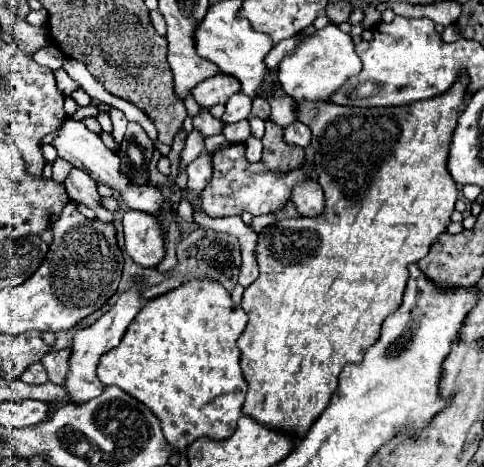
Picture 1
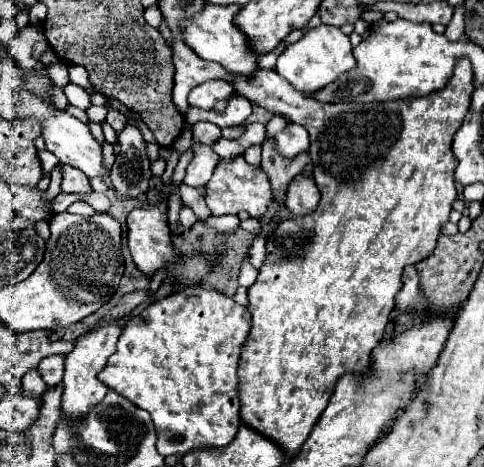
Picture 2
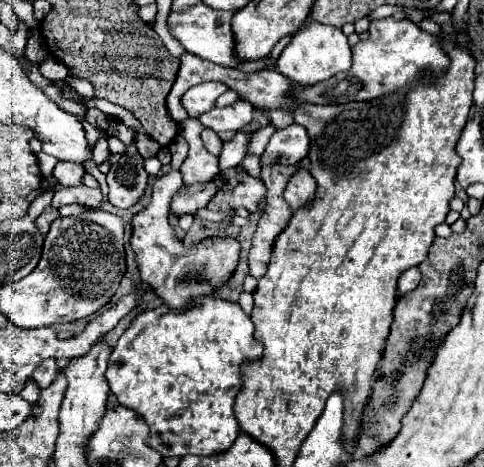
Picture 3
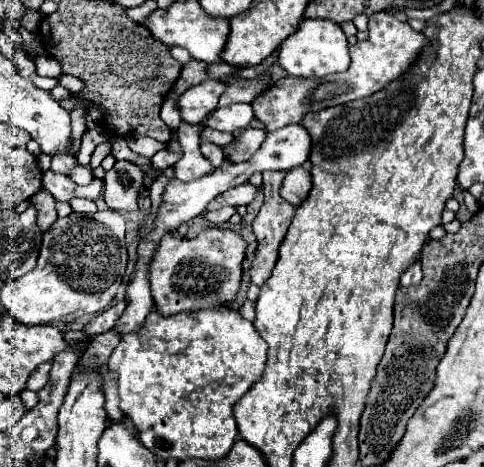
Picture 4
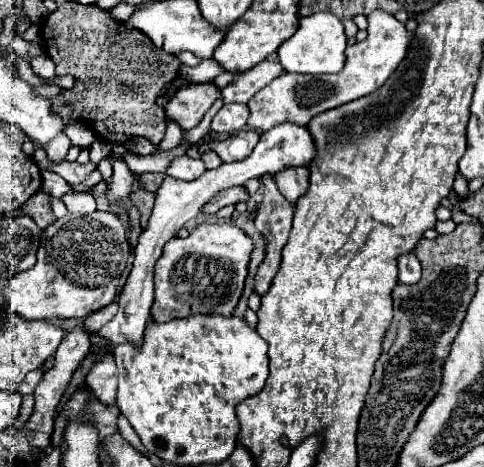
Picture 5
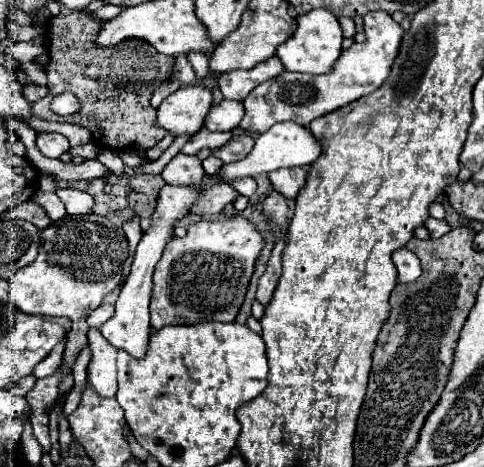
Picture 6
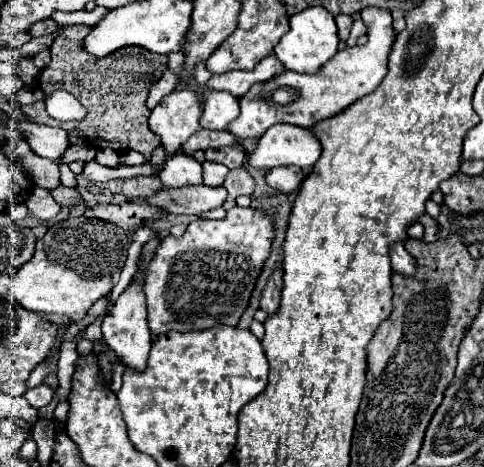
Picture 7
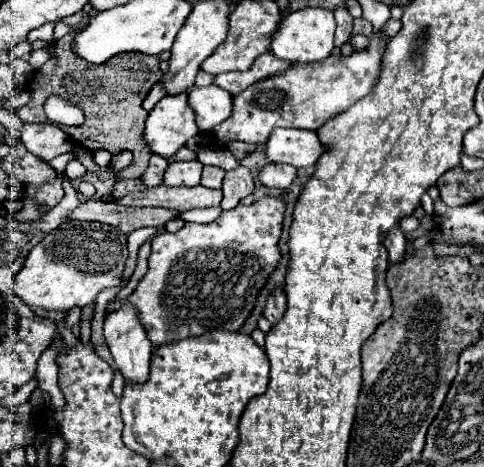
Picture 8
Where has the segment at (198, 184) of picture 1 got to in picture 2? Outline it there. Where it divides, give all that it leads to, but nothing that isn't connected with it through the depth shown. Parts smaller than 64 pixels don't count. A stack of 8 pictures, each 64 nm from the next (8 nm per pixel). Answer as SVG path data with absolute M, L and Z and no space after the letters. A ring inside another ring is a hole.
M194 142L194 158L186 168L184 184L194 186L194 188L204 188L208 184L208 180L212 178L212 172L216 168L218 160L220 160L218 154L214 154L214 150L210 146Z

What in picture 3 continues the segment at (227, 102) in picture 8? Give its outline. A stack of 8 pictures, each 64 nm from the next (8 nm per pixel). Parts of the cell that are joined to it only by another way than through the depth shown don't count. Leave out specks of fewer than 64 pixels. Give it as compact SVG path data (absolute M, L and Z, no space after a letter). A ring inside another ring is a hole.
M236 100L232 106L226 108L212 108L198 116L200 124L222 132L222 130L242 130L252 120L252 104L246 100Z

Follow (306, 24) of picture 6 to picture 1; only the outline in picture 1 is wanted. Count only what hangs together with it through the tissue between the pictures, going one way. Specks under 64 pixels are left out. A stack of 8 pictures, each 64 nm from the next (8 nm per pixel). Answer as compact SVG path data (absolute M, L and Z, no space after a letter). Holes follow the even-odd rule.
M330 24L308 40L304 40L290 56L286 56L278 70L280 70L280 84L288 96L298 102L330 102L332 94L338 92L348 78L360 72L362 64L354 50L354 42L350 34L344 34L338 26Z

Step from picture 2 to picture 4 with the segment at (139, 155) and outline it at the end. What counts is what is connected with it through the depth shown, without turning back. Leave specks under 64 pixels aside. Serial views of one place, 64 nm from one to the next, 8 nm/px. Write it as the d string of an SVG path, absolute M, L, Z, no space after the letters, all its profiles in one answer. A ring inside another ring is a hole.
M116 162L112 170L106 172L104 176L104 200L112 210L136 210L138 208L138 196L140 190L144 188L144 172L134 164L134 162Z

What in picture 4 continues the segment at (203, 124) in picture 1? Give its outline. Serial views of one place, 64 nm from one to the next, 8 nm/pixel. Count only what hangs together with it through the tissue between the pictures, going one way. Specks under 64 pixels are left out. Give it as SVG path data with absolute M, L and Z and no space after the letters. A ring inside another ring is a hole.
M206 140L206 142L202 142L200 150L204 150L204 156L208 156L208 160L212 160L216 168L220 166L220 162L222 162L222 158L224 158L222 146L218 146L218 144L214 144L214 142L208 142L208 140Z

